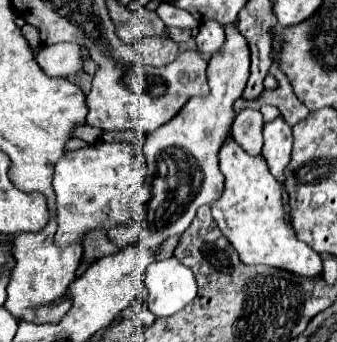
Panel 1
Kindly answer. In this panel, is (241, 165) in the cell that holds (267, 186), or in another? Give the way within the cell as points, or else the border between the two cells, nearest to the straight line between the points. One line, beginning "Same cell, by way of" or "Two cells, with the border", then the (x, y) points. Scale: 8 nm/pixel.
Same cell, by way of (264, 180), (253, 168)

